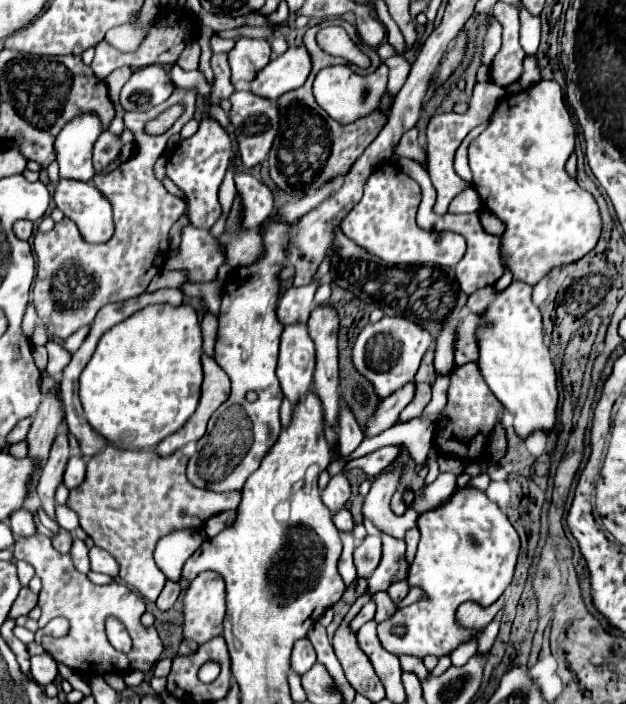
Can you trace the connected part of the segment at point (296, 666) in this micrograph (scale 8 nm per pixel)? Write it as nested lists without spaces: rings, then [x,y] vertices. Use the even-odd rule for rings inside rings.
[[[300,639],[292,651],[292,669],[298,675],[304,675],[314,663],[316,663],[316,651],[314,651],[310,639]]]

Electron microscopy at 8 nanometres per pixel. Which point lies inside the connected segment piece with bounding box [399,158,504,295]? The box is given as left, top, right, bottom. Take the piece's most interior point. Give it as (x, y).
(480, 267)

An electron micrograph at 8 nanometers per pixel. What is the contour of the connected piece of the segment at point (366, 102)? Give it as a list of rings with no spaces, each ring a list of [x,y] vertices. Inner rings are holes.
[[[384,63],[378,67],[376,73],[368,75],[368,77],[360,77],[360,75],[352,73],[350,67],[324,67],[314,79],[314,97],[316,97],[318,105],[332,119],[356,121],[356,119],[368,115],[368,111],[372,111],[372,107],[378,109],[380,97],[386,91],[386,81],[388,81],[388,67]]]

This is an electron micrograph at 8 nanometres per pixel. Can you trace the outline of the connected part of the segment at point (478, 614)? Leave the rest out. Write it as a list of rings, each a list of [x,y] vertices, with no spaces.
[[[502,595],[494,605],[486,607],[486,609],[480,607],[480,605],[476,605],[476,603],[472,603],[472,601],[468,601],[468,603],[460,605],[456,617],[458,617],[458,621],[460,621],[464,627],[482,629],[482,627],[486,627],[486,625],[496,617],[496,613],[498,613],[502,607],[504,607],[504,595]]]

